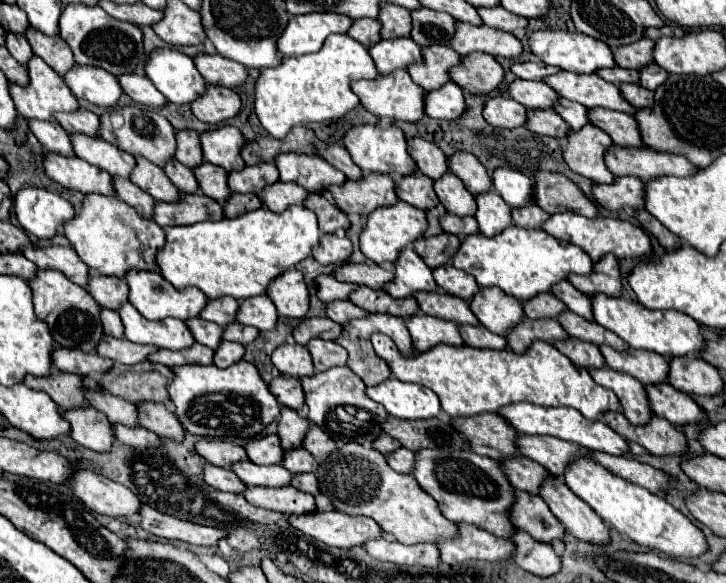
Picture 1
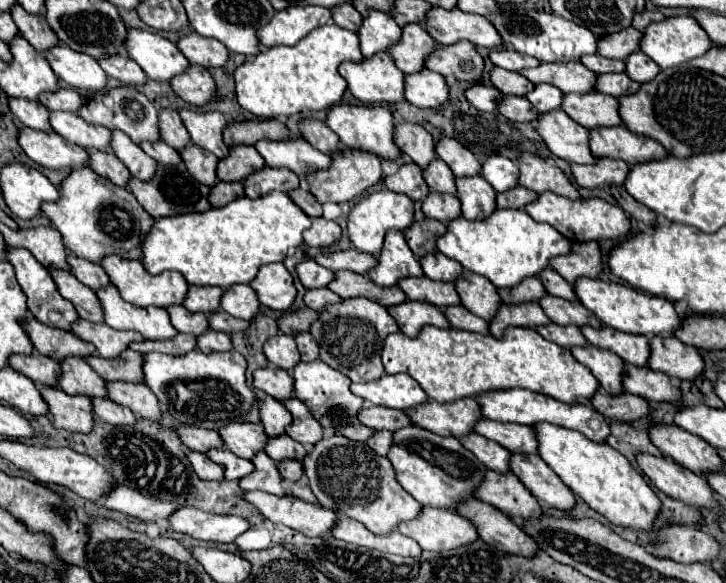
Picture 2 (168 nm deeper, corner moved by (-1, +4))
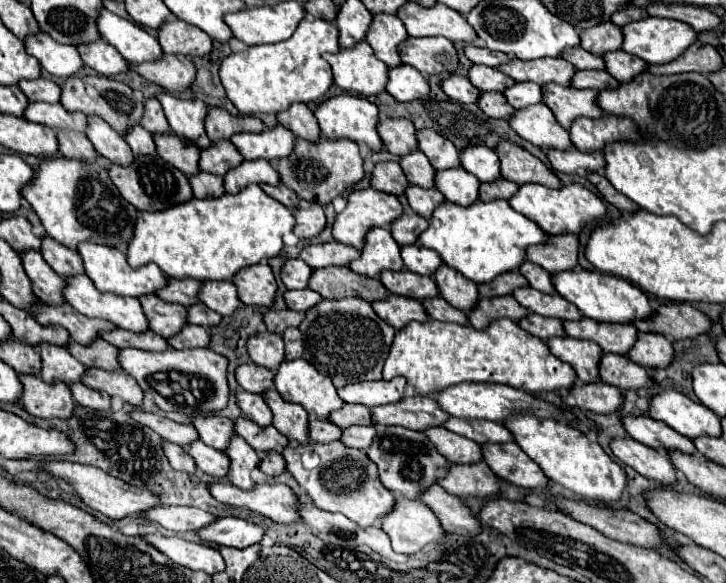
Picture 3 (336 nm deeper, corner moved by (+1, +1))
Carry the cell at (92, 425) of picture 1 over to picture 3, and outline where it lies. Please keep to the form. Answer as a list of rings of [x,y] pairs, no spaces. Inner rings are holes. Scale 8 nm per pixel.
[[[20,375],[20,383],[24,389],[20,395],[20,405],[30,415],[44,419],[68,419],[72,415],[74,401],[66,383],[44,383],[40,377],[34,375]]]

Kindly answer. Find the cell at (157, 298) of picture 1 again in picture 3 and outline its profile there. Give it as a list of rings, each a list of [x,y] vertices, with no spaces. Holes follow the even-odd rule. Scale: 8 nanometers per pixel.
[[[84,241],[84,243],[78,243],[76,251],[82,257],[86,275],[92,279],[92,283],[96,285],[98,291],[108,291],[108,293],[128,295],[128,297],[142,297],[142,295],[156,293],[158,287],[162,287],[162,283],[166,281],[166,275],[162,275],[162,271],[158,271],[158,267],[154,267],[154,263],[146,263],[146,265],[134,269],[126,263],[126,255],[114,247]]]

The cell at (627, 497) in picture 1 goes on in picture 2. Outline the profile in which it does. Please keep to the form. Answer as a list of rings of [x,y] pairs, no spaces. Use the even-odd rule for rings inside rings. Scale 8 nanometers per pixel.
[[[536,424],[534,430],[540,440],[540,458],[590,508],[600,512],[616,526],[634,528],[646,534],[654,532],[654,520],[660,514],[662,502],[618,450],[610,448],[606,442],[592,442],[580,432],[554,424]]]

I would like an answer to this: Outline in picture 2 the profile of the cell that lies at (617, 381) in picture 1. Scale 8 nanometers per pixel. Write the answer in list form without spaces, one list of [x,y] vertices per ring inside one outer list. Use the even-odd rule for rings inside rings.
[[[592,344],[584,348],[572,348],[572,354],[600,380],[600,386],[608,394],[620,396],[624,392],[624,386],[622,386],[624,360],[620,360],[620,356],[616,356],[614,352],[604,352]]]

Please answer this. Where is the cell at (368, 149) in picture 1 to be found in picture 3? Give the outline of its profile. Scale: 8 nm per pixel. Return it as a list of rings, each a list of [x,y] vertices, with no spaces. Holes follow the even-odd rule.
[[[348,93],[330,97],[314,109],[314,115],[322,135],[330,139],[348,137],[356,143],[366,143],[372,151],[382,149],[382,141],[376,133],[378,107],[366,101],[366,97]]]

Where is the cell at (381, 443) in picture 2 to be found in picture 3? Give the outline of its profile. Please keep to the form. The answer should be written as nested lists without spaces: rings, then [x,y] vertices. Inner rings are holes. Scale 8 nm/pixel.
[[[354,425],[348,429],[342,429],[342,443],[346,447],[358,447],[362,451],[366,451],[366,447],[370,447],[372,439],[376,435],[376,429],[370,425]]]

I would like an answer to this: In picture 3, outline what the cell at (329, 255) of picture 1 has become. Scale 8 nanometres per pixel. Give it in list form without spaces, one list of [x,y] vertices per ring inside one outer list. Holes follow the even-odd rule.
[[[320,205],[298,207],[298,209],[294,209],[294,217],[296,217],[296,225],[292,231],[300,239],[310,239],[310,237],[318,235],[326,225],[324,209]]]

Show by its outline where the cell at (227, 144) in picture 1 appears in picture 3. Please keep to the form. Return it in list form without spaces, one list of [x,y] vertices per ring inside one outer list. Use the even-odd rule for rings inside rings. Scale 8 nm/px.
[[[158,93],[156,99],[164,107],[164,115],[172,127],[172,133],[196,147],[210,147],[210,139],[204,131],[204,117],[208,105],[200,99],[178,99],[170,93]]]

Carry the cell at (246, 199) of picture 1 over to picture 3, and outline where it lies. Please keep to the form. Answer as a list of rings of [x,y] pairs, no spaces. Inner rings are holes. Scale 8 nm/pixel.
[[[196,173],[188,177],[190,187],[194,197],[198,199],[206,199],[206,197],[220,197],[224,195],[224,187],[222,187],[222,177],[220,175],[212,175],[212,173]]]

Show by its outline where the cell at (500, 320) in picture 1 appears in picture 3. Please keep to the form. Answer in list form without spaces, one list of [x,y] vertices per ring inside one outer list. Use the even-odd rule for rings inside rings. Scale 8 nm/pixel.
[[[444,265],[438,267],[438,271],[434,273],[434,281],[438,285],[440,295],[456,309],[468,313],[470,307],[474,307],[474,303],[478,301],[478,289],[474,283],[470,283],[470,279],[466,279],[460,271],[454,271],[452,267]]]

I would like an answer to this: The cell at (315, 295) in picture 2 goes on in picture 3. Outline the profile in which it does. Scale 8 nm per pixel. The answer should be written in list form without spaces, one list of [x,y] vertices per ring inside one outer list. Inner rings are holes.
[[[300,289],[300,291],[286,291],[284,301],[286,301],[288,309],[292,309],[292,311],[306,311],[306,309],[314,307],[318,301],[322,301],[322,297],[312,289]]]

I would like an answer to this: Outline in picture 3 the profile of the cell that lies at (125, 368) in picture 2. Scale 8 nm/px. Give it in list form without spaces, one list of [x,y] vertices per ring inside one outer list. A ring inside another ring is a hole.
[[[94,339],[90,345],[80,345],[76,341],[70,341],[68,351],[86,367],[98,367],[104,371],[118,369],[118,349],[104,339]]]

